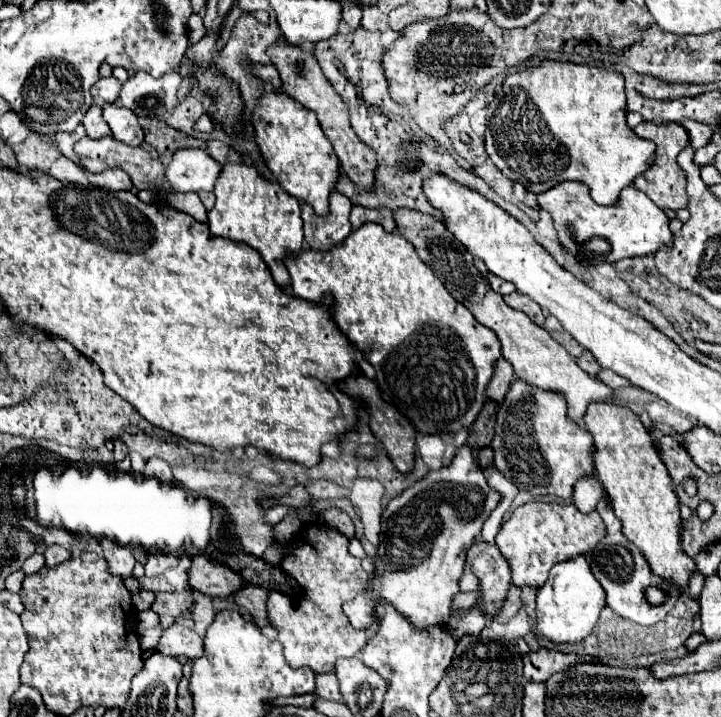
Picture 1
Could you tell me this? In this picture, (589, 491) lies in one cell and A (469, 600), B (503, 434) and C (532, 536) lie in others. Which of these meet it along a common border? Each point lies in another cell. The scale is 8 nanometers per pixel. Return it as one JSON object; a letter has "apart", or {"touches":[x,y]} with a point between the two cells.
{"A":"apart","B":{"touches":[576,481]},"C":{"touches":[579,510]}}

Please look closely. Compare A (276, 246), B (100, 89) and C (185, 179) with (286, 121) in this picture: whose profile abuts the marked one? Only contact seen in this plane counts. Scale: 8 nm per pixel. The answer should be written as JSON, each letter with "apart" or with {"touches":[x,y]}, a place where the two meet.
{"A":{"touches":[283,188]},"B":"apart","C":"apart"}

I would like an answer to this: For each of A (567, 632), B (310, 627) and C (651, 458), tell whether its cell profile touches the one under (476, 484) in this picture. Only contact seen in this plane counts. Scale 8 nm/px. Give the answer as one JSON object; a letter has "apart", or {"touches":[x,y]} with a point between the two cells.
{"A":"apart","B":{"touches":[352,599]},"C":"apart"}

